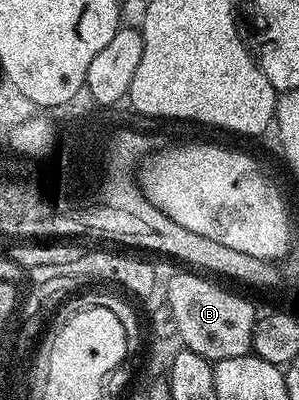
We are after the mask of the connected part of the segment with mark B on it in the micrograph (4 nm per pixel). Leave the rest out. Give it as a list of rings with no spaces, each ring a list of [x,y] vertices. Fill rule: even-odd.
[[[193,270],[185,271],[189,272],[177,272],[166,282],[163,296],[164,303],[169,304],[175,314],[177,336],[185,343],[182,345],[210,362],[250,355],[253,350],[253,326],[259,319],[259,312],[243,297],[212,284],[217,283],[212,279]]]

